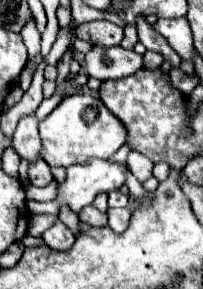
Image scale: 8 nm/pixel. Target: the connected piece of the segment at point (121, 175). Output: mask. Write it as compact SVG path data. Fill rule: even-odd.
M91 158L89 162L85 164L75 164L71 168L67 168L67 180L63 184L59 184L59 192L57 192L57 198L48 202L35 202L27 201L27 207L32 214L51 214L58 215L63 205L69 206L73 212L79 212L83 206L91 204L95 200L97 194L101 192L111 192L111 190L119 190L125 180L127 180L127 188L131 192L131 196L135 198L153 198L151 192L145 192L141 182L135 180L135 176L129 176L129 168L127 164L121 164L121 162L111 162L111 160L97 160L97 158Z

